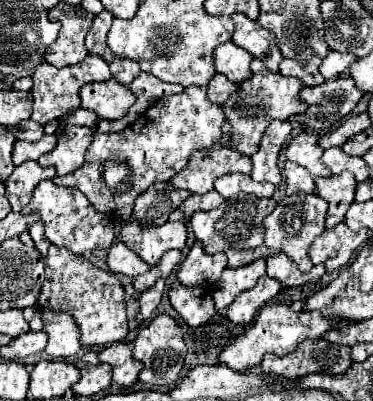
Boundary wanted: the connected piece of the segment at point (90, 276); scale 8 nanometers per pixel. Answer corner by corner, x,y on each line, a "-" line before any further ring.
51,246
45,256
45,282
37,300
39,308
67,312
75,318
81,328
81,344
107,346
127,336
127,314
125,314
125,290
113,272
101,270
91,264
85,256
73,254
67,248

